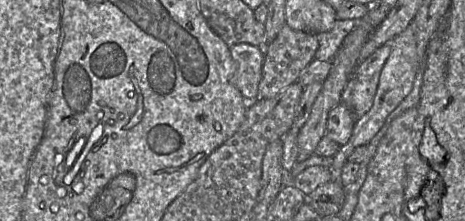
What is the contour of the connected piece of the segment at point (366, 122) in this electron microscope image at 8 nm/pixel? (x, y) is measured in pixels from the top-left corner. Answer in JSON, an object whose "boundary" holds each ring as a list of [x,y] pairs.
{"boundary":[[[411,22],[402,33],[391,41],[391,54],[382,69],[373,105],[363,117],[357,120],[350,140],[347,144],[340,146],[339,151],[333,157],[333,162],[330,166],[331,181],[341,181],[342,168],[347,162],[348,156],[356,147],[368,145],[377,135],[388,116],[411,92],[418,73],[422,73],[423,78],[423,60],[417,52],[415,30],[416,25],[414,22]]]}

